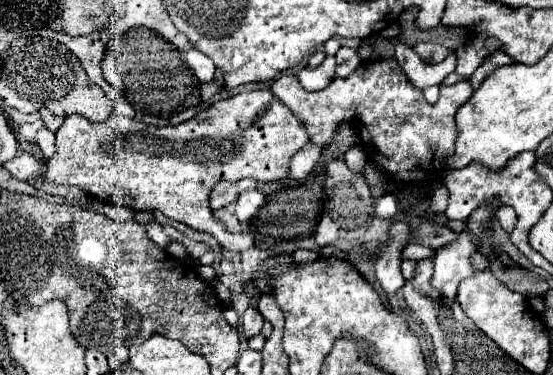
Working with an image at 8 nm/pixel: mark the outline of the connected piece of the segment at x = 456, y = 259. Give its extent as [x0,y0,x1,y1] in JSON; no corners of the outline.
[433,233,477,299]

